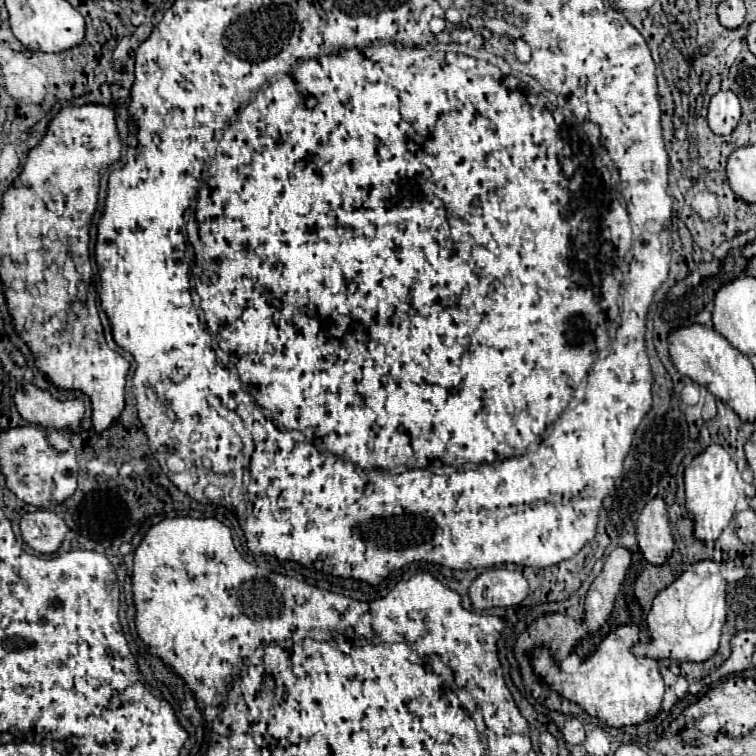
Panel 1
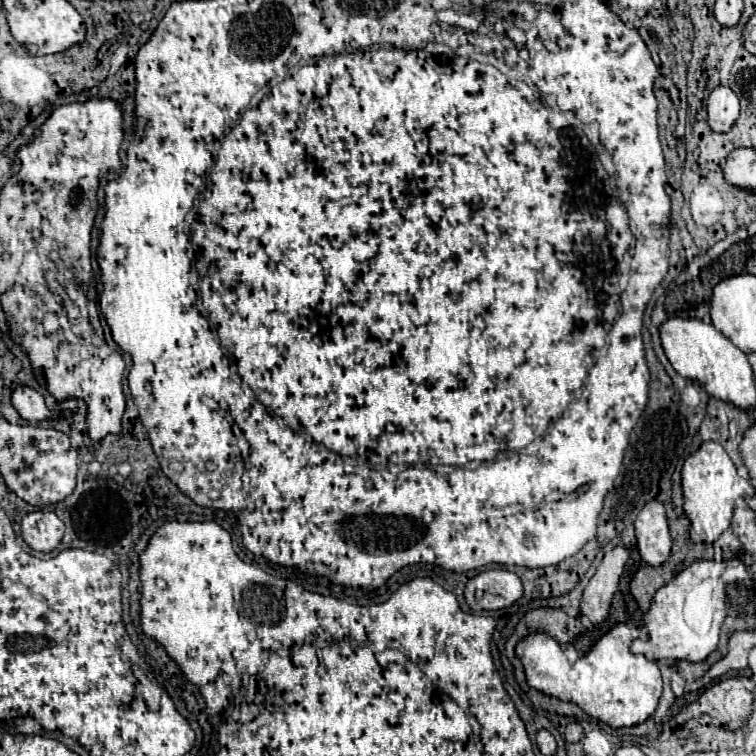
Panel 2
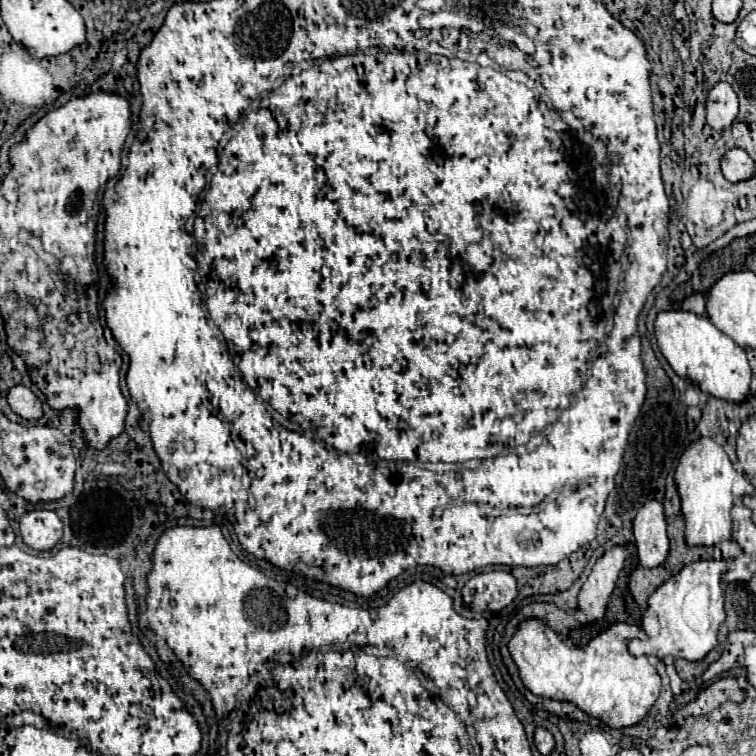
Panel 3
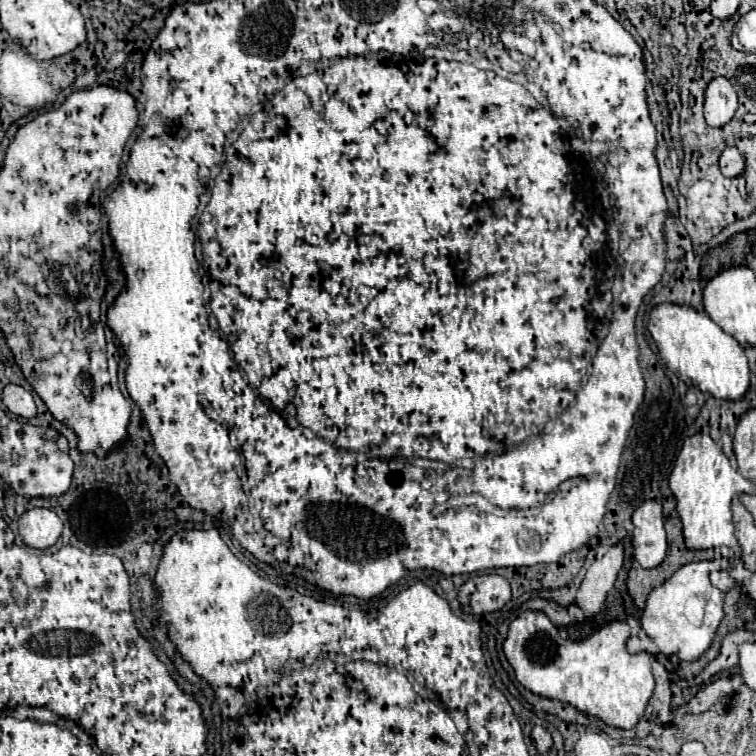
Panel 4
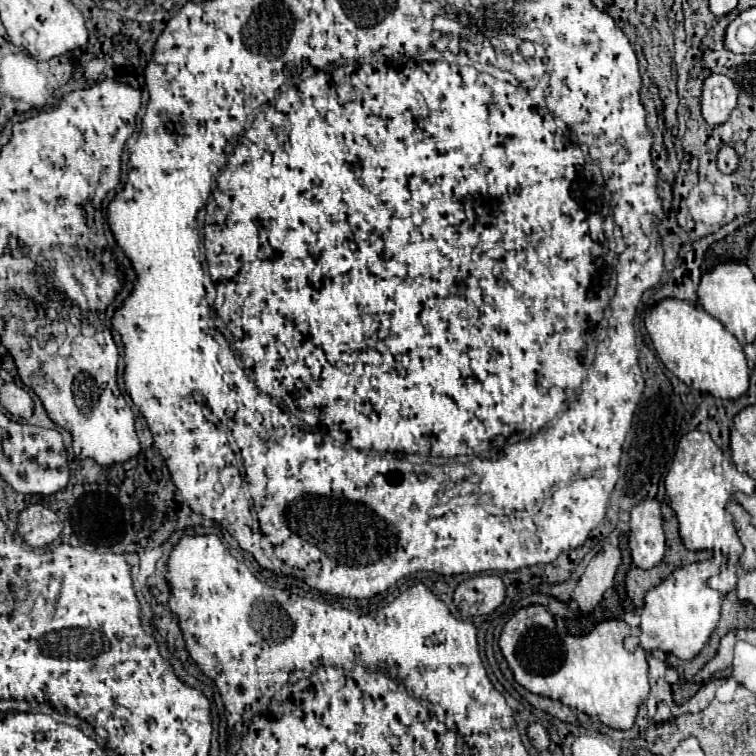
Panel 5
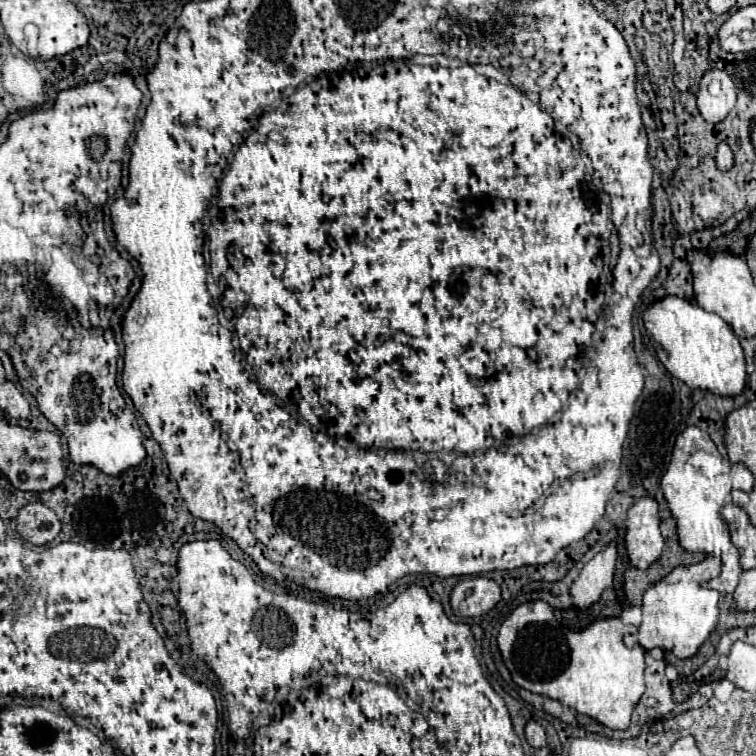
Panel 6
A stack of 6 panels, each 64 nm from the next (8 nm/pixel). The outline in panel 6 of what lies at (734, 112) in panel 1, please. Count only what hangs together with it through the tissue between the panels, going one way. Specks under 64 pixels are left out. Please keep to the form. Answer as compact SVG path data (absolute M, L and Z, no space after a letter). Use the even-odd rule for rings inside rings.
M724 70L704 74L698 92L698 110L706 122L722 122L736 104L736 86Z

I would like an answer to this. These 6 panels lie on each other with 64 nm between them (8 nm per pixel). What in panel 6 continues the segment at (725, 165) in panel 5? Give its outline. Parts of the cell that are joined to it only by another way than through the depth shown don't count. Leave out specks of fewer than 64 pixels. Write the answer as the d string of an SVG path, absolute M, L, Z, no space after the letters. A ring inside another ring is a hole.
M726 142L718 144L716 164L718 164L718 170L730 170L734 166L734 154L732 154L732 150L730 150L730 146Z

